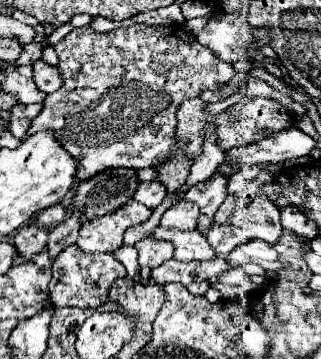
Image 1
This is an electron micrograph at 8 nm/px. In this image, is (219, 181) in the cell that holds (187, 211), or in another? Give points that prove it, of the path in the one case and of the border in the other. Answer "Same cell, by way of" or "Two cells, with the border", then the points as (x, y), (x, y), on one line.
Two cells, with the border (185, 199), (194, 202), (200, 208), (197, 229)

